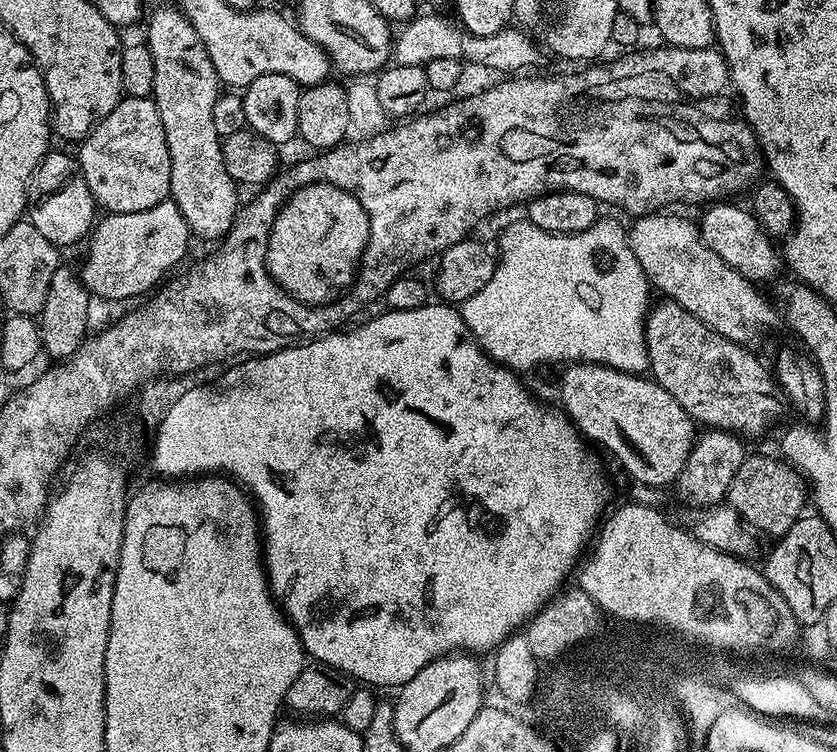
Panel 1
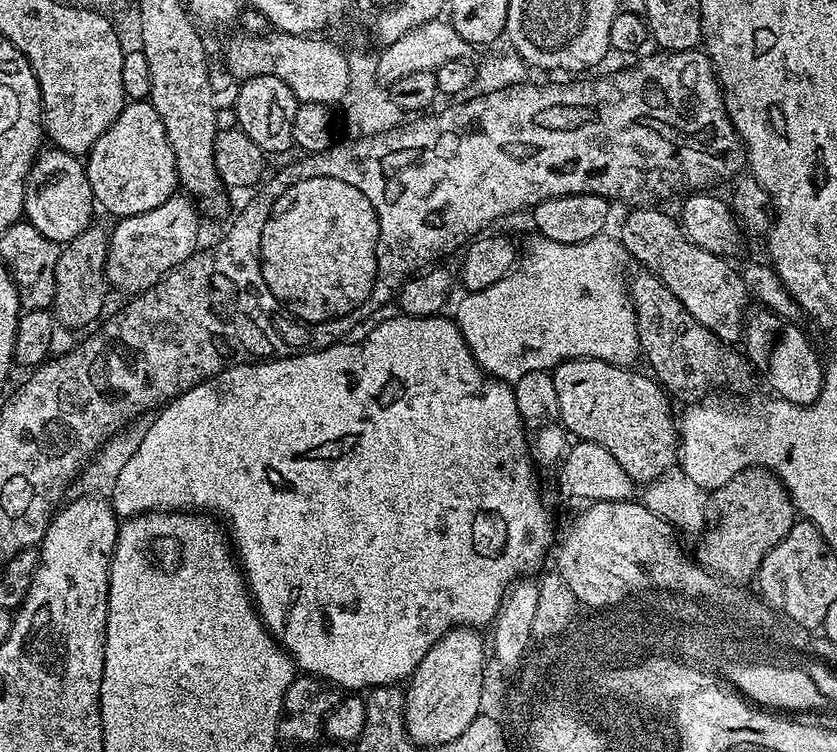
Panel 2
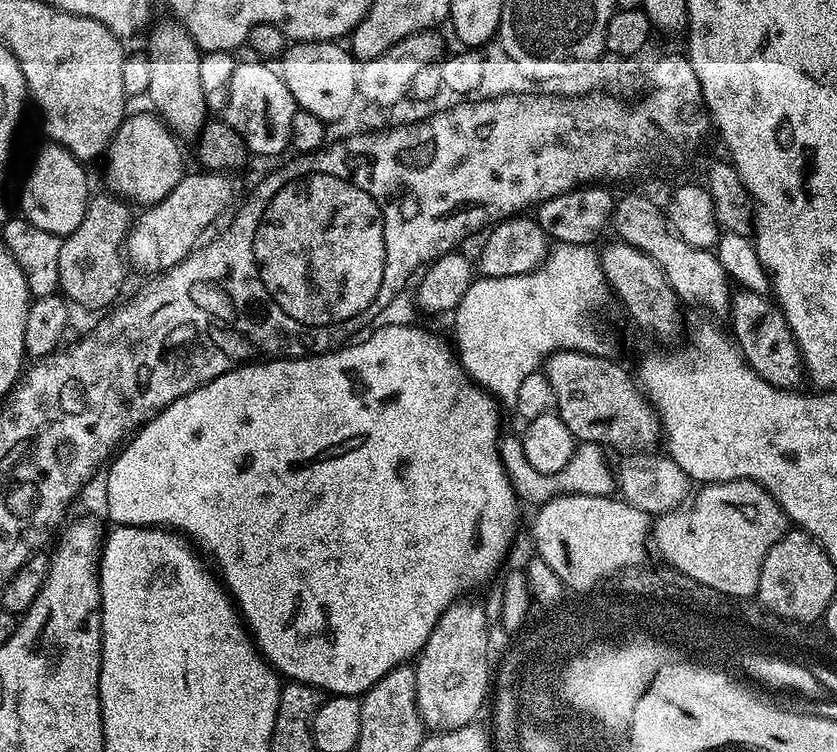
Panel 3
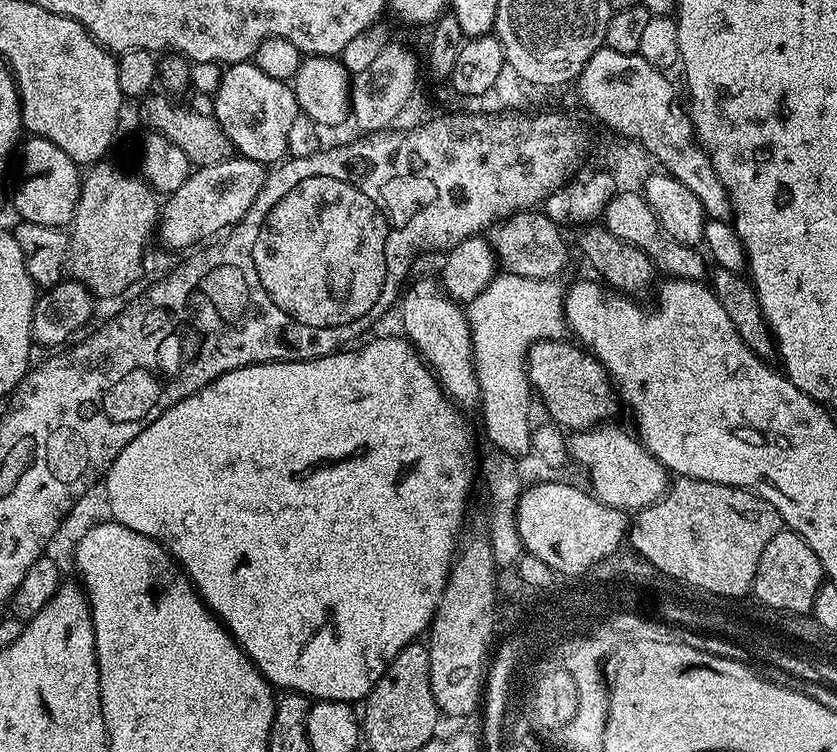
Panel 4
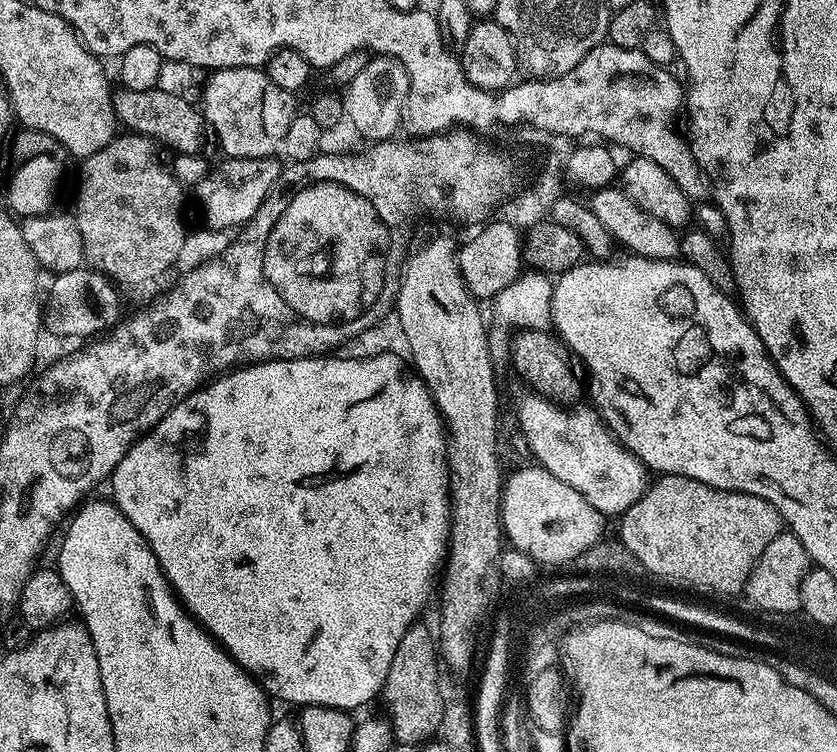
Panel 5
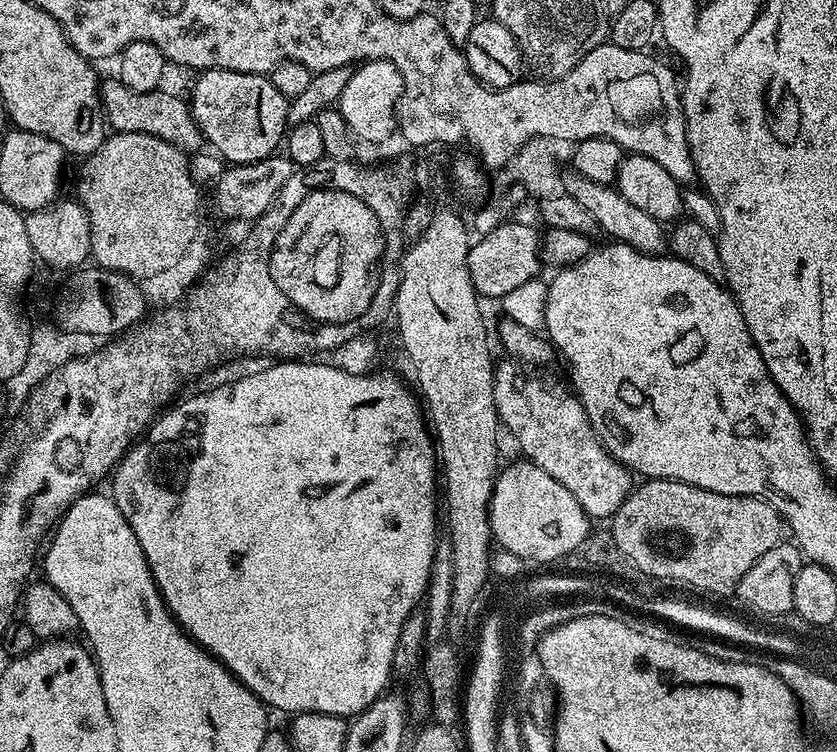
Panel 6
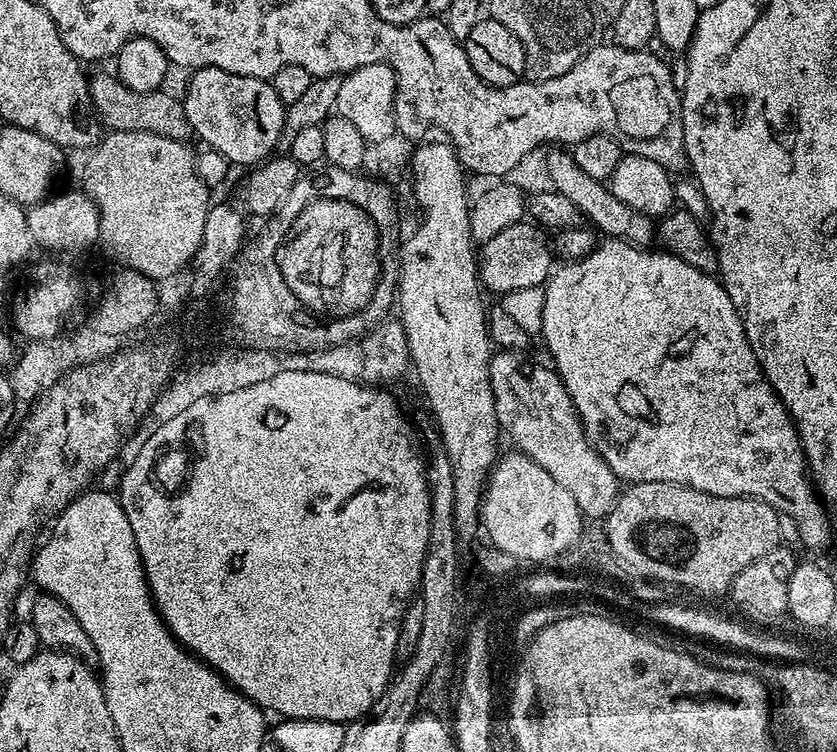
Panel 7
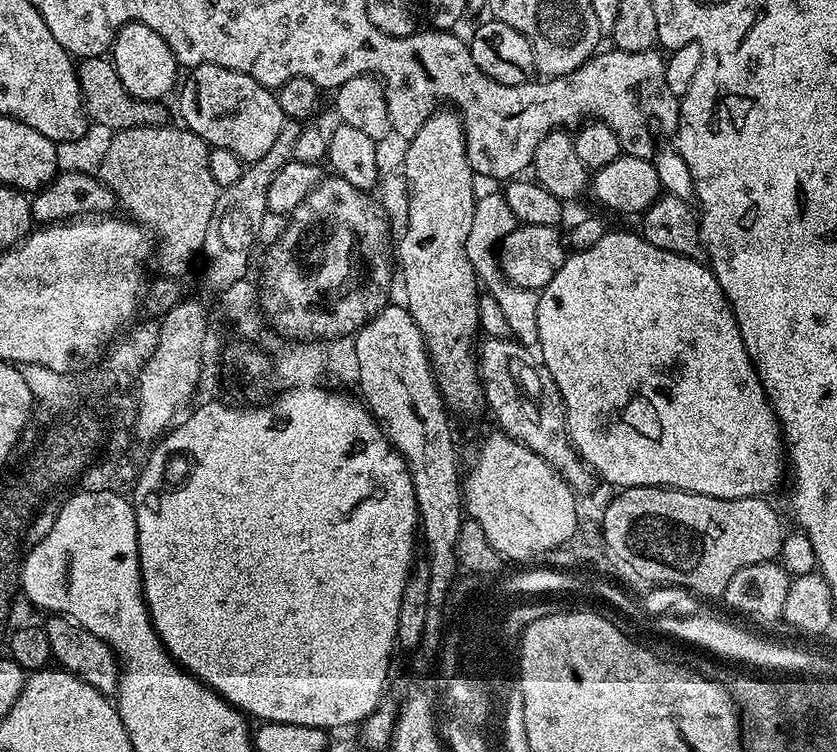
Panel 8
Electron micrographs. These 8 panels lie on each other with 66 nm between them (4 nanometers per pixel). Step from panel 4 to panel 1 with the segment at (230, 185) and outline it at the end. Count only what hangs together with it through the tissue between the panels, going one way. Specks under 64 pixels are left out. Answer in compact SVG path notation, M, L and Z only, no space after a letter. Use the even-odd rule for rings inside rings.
M170 198L140 213L113 212L103 218L105 220L101 219L90 233L84 269L79 269L78 272L84 287L93 297L101 296L104 300L128 300L131 296L140 295L143 297L151 293L188 252L188 223L182 216L182 210L178 210L178 206Z

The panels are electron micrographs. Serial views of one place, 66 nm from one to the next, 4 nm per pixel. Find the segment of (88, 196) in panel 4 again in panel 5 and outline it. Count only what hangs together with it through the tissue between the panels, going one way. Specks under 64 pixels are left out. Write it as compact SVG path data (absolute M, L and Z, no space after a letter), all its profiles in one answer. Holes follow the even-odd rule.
M117 134L94 154L83 157L80 185L76 188L76 225L82 234L85 261L95 271L120 284L144 284L175 265L186 227L180 221L182 185L156 157L157 145L148 136Z

